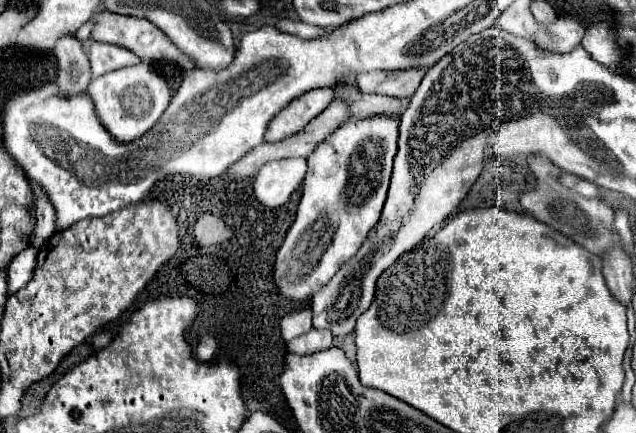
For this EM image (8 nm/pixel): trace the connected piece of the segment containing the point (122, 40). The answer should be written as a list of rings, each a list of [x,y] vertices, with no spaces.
[[[100,10],[94,14],[96,18],[96,26],[92,30],[92,38],[96,42],[106,42],[106,44],[116,44],[116,46],[126,46],[126,50],[134,50],[134,54],[138,54],[138,58],[147,58],[150,60],[166,60],[172,61],[181,68],[194,68],[194,60],[186,58],[186,54],[182,54],[182,50],[178,50],[168,38],[166,34],[156,28],[152,22],[144,20],[144,18],[134,18],[134,16],[120,16],[120,14],[110,14],[106,10]]]

